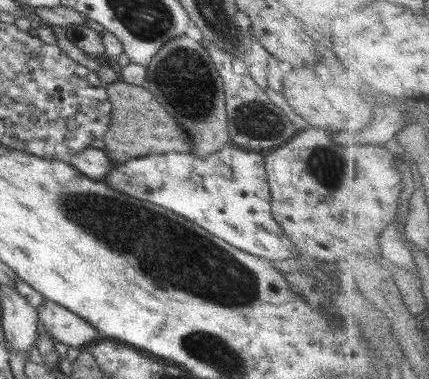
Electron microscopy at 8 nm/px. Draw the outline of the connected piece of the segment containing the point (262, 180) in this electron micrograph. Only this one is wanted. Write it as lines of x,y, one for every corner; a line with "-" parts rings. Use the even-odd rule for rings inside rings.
233,144
203,158
191,152
150,154
122,162
105,175
103,182
120,193
170,209
186,217
188,221
194,221
196,225
210,231
212,235
224,239
232,247
241,249
254,257
272,262
288,258
296,259
299,257
297,247
286,233
282,232
271,212
271,193
264,162
264,153
244,150

